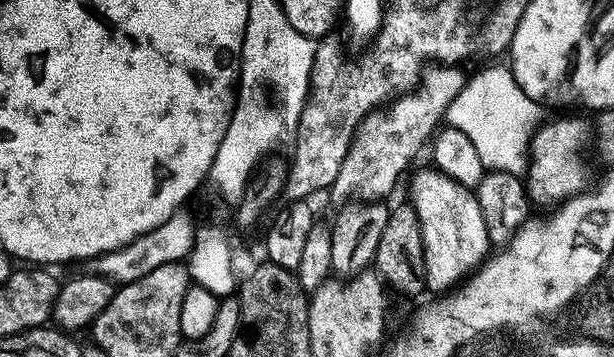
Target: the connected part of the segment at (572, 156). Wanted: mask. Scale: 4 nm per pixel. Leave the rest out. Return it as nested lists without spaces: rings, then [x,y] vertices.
[[[558,119],[554,123],[548,124],[547,122],[533,136],[526,172],[526,194],[533,204],[552,203],[551,205],[556,205],[573,195],[581,194],[585,190],[584,163],[580,160],[580,150],[584,147],[584,133],[587,129],[589,132],[589,124],[587,127],[580,119]]]

